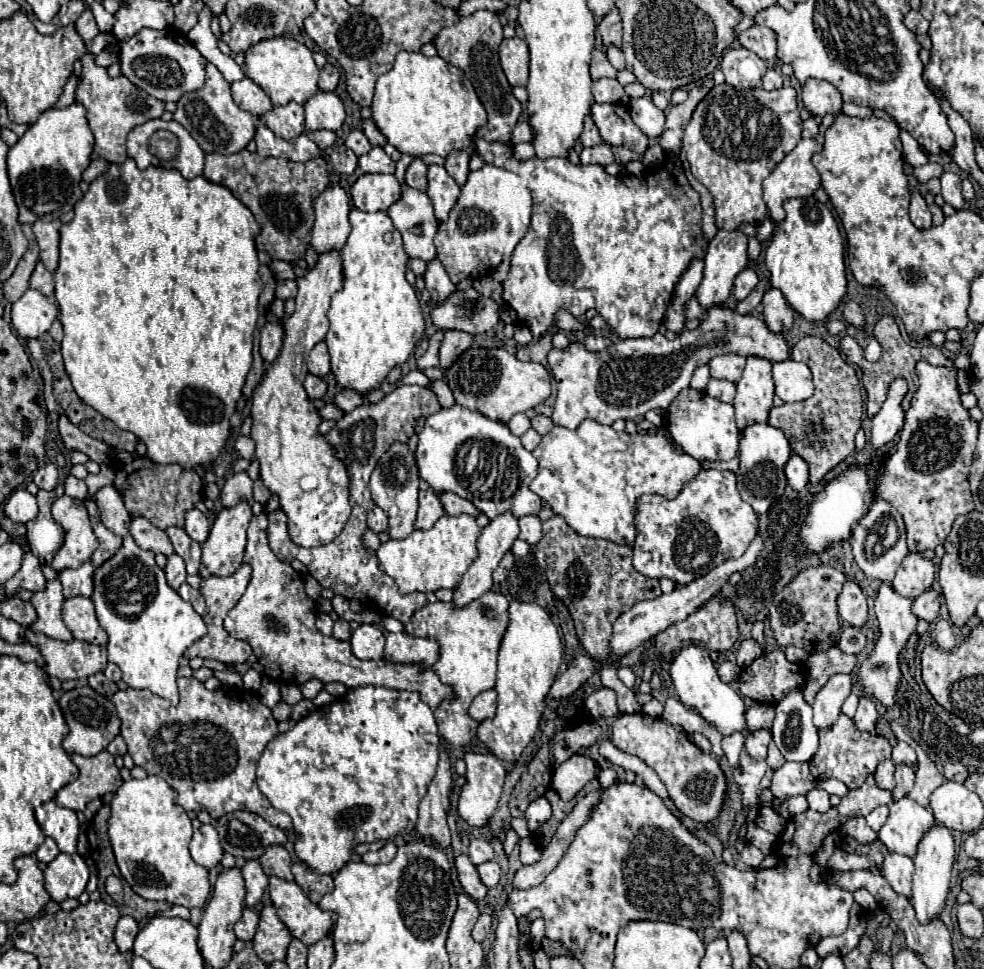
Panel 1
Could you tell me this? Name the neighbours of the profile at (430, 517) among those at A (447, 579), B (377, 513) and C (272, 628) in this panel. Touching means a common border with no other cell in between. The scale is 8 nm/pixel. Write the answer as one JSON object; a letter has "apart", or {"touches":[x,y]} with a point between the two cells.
{"A":{"touches":[431,526]},"B":"apart","C":"apart"}

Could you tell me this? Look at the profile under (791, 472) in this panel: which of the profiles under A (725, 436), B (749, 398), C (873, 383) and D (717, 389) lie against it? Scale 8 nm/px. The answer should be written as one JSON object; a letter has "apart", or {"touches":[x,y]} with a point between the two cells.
{"A":"apart","B":"apart","C":"apart","D":"apart"}

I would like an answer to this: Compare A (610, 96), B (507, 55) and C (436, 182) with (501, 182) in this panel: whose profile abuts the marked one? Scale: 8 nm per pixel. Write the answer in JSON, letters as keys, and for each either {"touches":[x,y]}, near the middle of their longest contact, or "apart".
{"A":"apart","B":"apart","C":{"touches":[452,207]}}

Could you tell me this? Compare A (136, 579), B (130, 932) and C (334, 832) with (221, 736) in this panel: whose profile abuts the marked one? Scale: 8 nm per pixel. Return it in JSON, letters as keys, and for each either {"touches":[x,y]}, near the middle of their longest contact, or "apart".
{"A":{"touches":[160,695]},"B":"apart","C":{"touches":[263,793]}}

